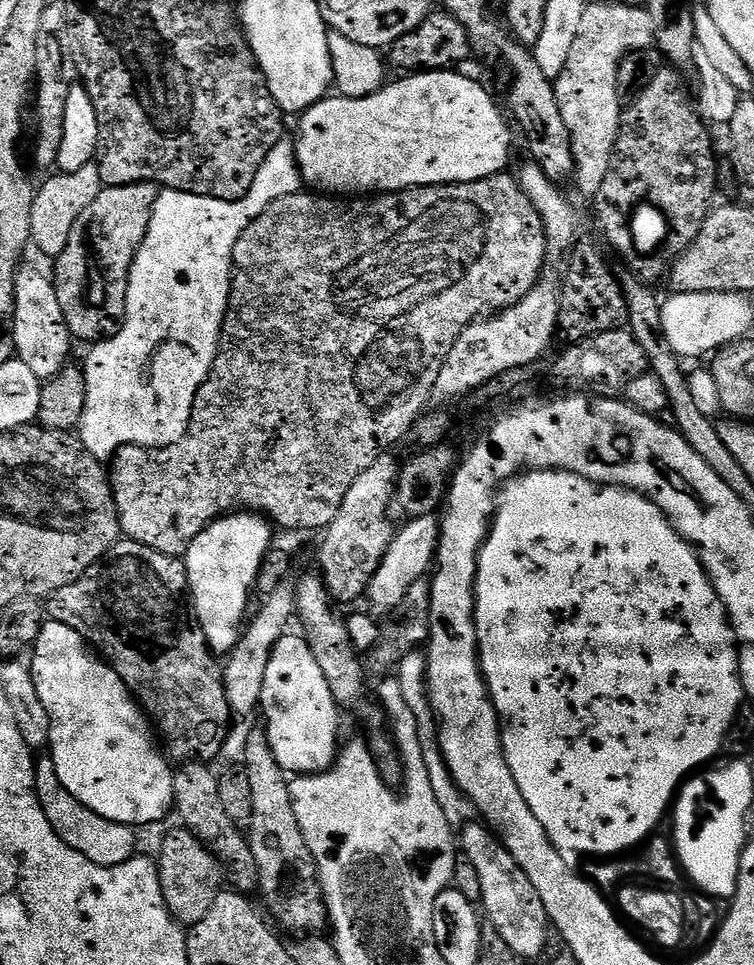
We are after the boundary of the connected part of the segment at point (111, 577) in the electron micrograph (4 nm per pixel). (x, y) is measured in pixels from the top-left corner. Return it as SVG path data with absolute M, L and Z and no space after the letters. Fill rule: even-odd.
M122 538L97 564L90 566L90 570L83 572L73 584L62 586L62 590L58 590L54 595L47 597L46 616L49 620L62 622L62 626L70 626L70 630L78 630L80 637L91 645L107 664L115 670L118 678L122 678L122 682L128 687L128 691L132 693L141 709L146 713L149 721L154 725L167 755L173 761L208 762L211 761L211 756L219 754L220 747L222 749L225 747L226 737L230 731L230 713L224 699L224 673L221 665L219 663L216 665L217 657L212 649L209 648L208 639L204 637L203 627L198 623L193 609L190 607L188 566L183 559L167 556L166 554L158 554L158 550L150 550L150 546L142 546L138 542Z

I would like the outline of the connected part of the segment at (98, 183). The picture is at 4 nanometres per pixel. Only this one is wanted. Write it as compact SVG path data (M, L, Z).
M95 163L82 166L77 172L60 172L55 174L44 185L36 188L34 206L30 214L30 226L32 227L31 243L44 256L55 258L66 250L66 242L70 242L70 230L74 230L74 222L82 215L82 210L98 198L100 191L106 187L100 176L100 169Z

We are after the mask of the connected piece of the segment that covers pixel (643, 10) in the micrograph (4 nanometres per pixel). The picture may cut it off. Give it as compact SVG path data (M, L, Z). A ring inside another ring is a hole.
M623 2L616 4L589 3L582 14L582 26L578 26L578 38L574 38L574 46L570 50L570 58L566 58L566 70L554 82L558 110L562 110L562 122L566 122L566 130L570 132L572 153L576 155L576 166L579 175L601 175L602 170L611 165L616 151L616 139L620 136L620 118L622 105L618 98L618 66L630 52L642 52L651 49L654 44L654 22L650 22L647 7L626 6Z

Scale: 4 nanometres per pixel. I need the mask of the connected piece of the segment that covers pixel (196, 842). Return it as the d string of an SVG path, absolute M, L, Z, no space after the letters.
M176 826L173 832L164 836L160 844L160 856L155 857L156 870L160 879L162 898L168 913L182 926L202 922L214 906L214 898L222 890L222 865L212 851L201 840L183 826Z

